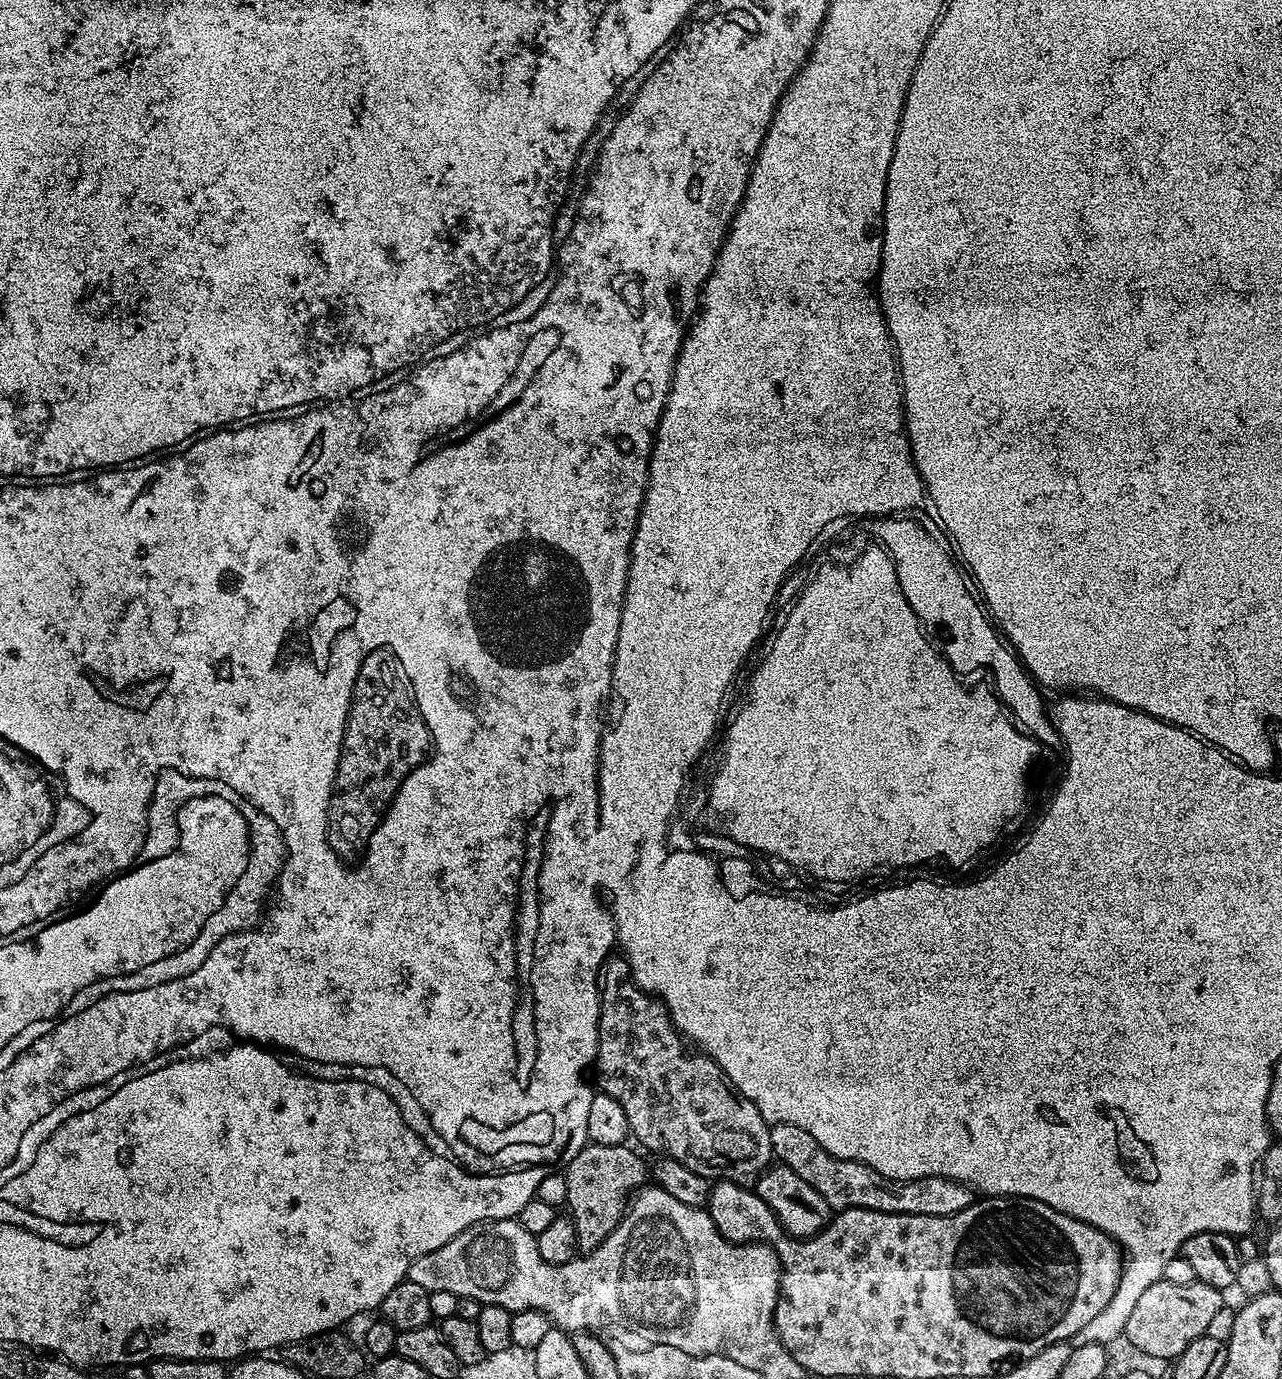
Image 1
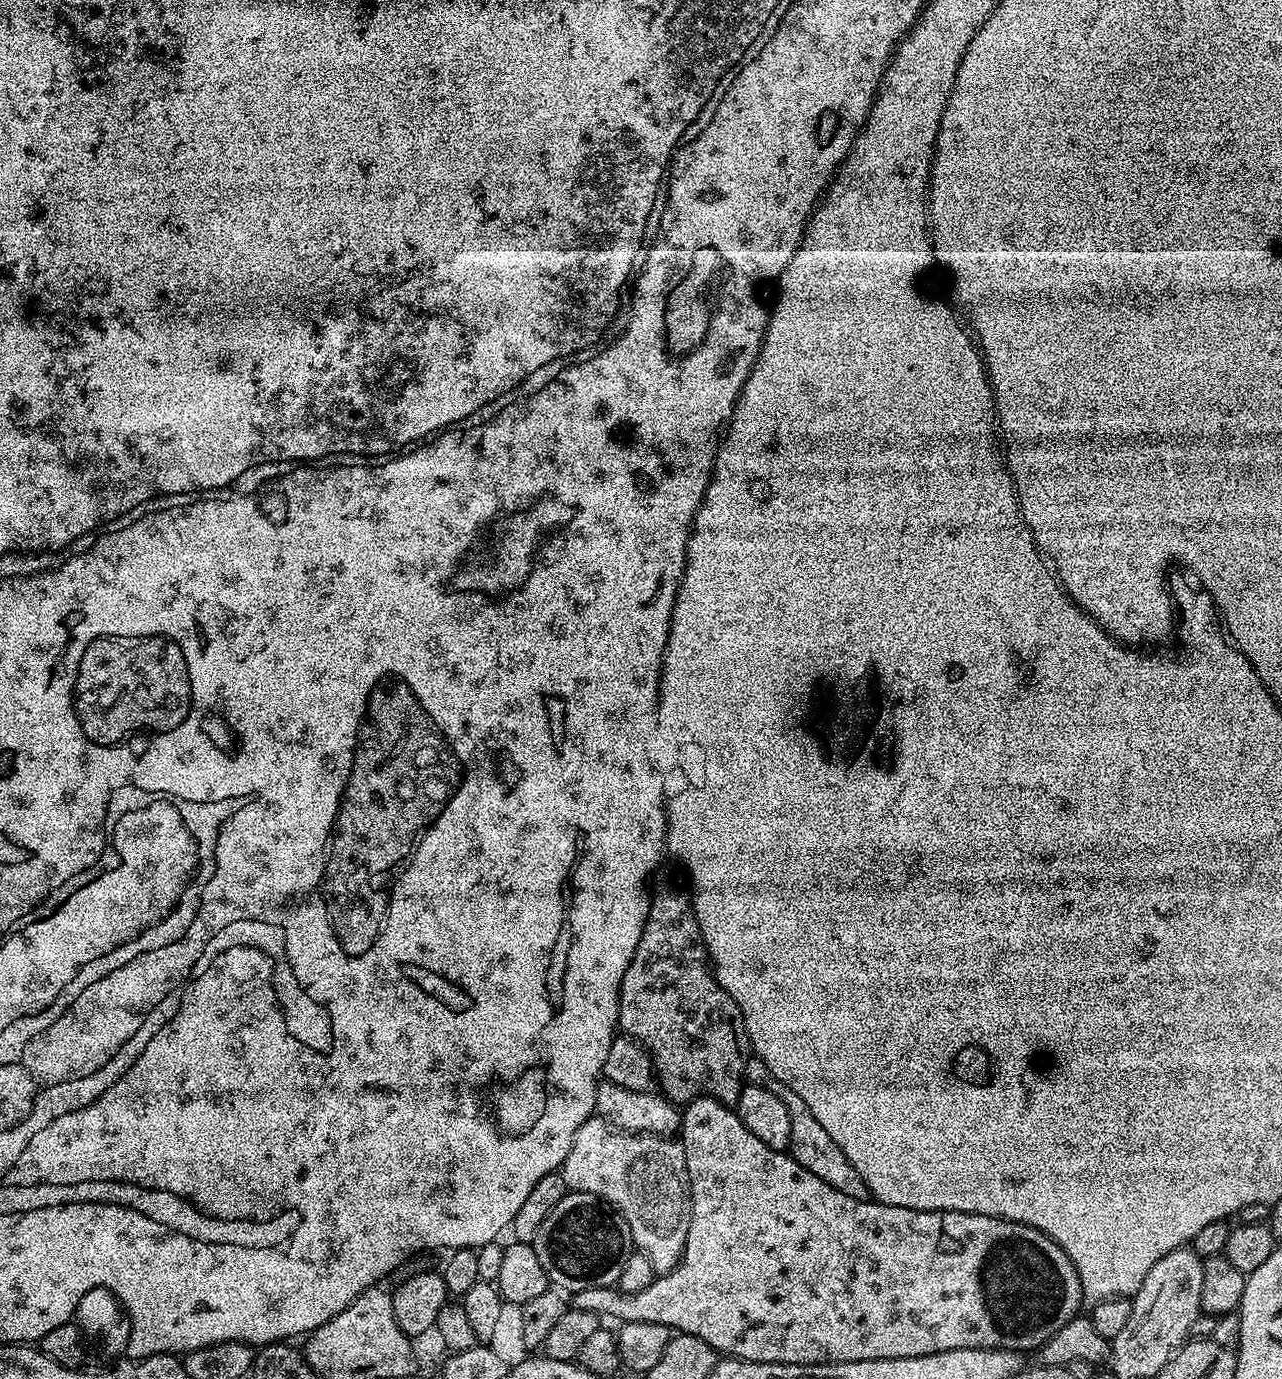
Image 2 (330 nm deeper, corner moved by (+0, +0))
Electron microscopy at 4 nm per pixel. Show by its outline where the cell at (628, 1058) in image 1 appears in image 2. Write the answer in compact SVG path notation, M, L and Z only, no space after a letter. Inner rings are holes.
M660 884L657 888L655 885L651 889L646 926L638 950L634 950L634 958L630 958L626 974L622 974L620 1013L616 1023L623 1035L637 1040L647 1050L656 1070L659 1091L673 1104L683 1106L700 1096L709 1096L722 1104L735 1105L745 1079L744 1068L750 1059L746 1022L742 1010L738 1010L738 1002L734 1002L716 981L692 909L691 895L685 889L683 892L672 884Z

